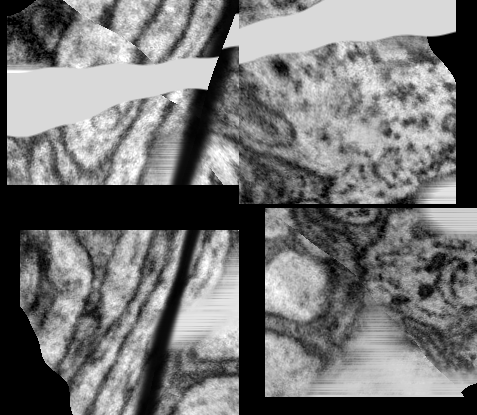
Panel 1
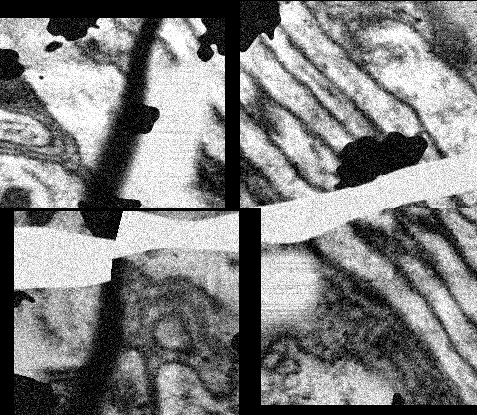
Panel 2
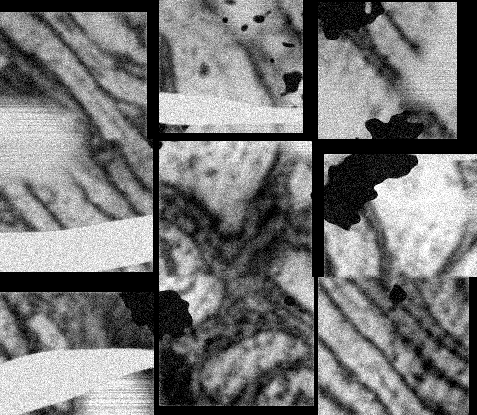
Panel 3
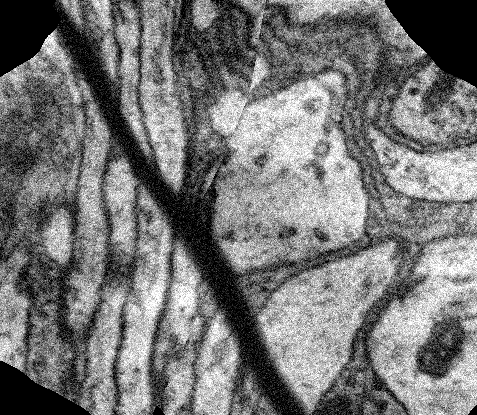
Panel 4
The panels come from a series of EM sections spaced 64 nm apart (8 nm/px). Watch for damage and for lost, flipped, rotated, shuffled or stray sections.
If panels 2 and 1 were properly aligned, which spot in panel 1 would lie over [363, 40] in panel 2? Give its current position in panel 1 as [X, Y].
[99, 138]

